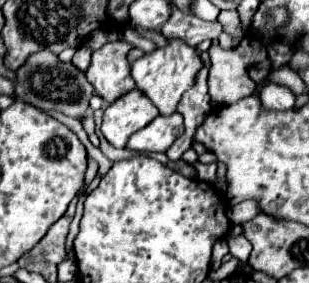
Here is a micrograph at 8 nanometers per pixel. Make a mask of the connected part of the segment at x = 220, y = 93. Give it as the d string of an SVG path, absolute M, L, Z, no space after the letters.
M251 37L243 39L235 49L229 49L229 51L221 49L219 45L211 45L211 49L209 49L211 69L209 69L207 83L208 93L217 105L231 105L253 93L255 83L249 77L249 67L259 63L261 59L267 59L267 53L263 55L263 51L265 51L265 47L257 39L251 39Z

